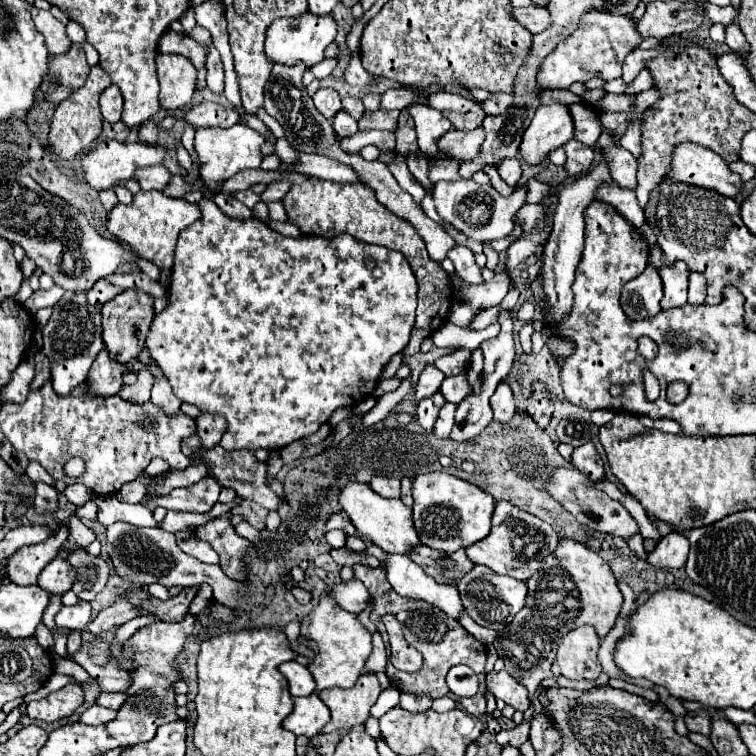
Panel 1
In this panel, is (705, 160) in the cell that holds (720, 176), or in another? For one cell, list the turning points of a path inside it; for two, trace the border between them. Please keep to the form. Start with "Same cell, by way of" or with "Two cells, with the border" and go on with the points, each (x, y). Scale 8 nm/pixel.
Same cell, by way of (711, 168)

